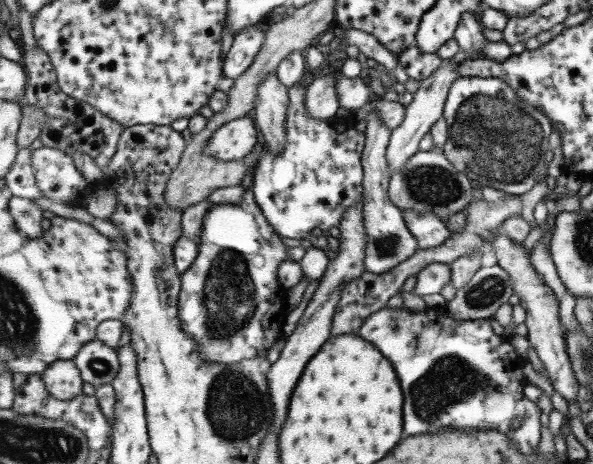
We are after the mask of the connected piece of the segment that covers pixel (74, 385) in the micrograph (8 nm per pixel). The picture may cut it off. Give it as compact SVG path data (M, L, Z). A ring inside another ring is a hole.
M58 360L42 374L46 392L57 400L75 400L83 395L83 377L78 365L71 360Z

